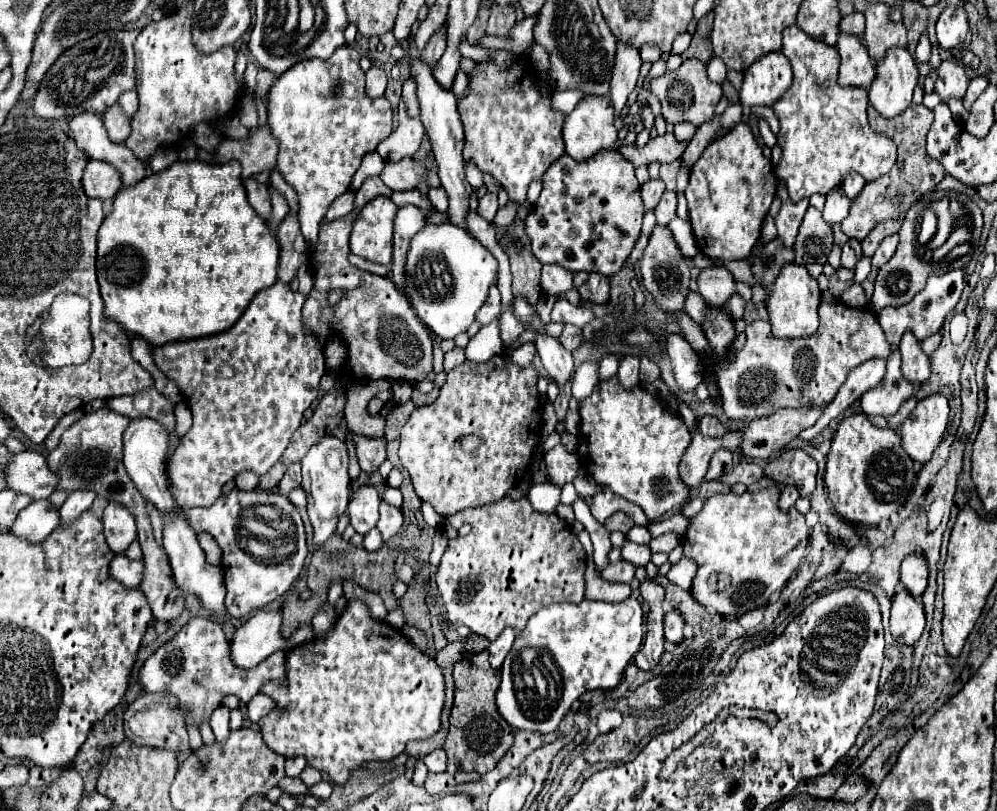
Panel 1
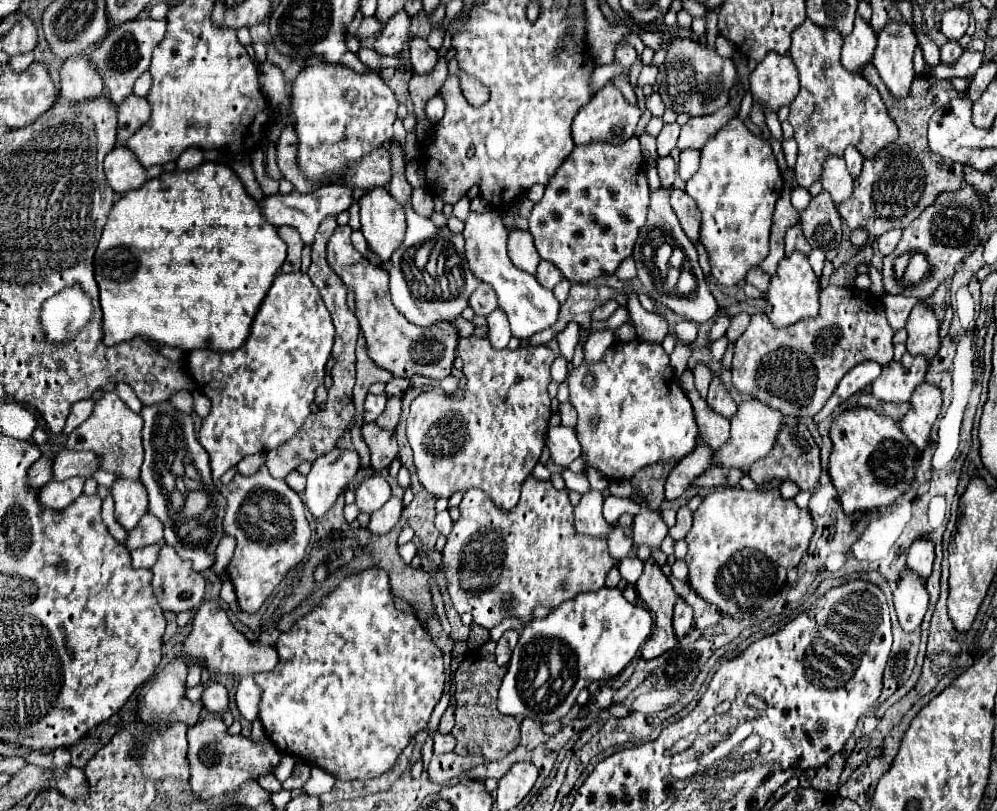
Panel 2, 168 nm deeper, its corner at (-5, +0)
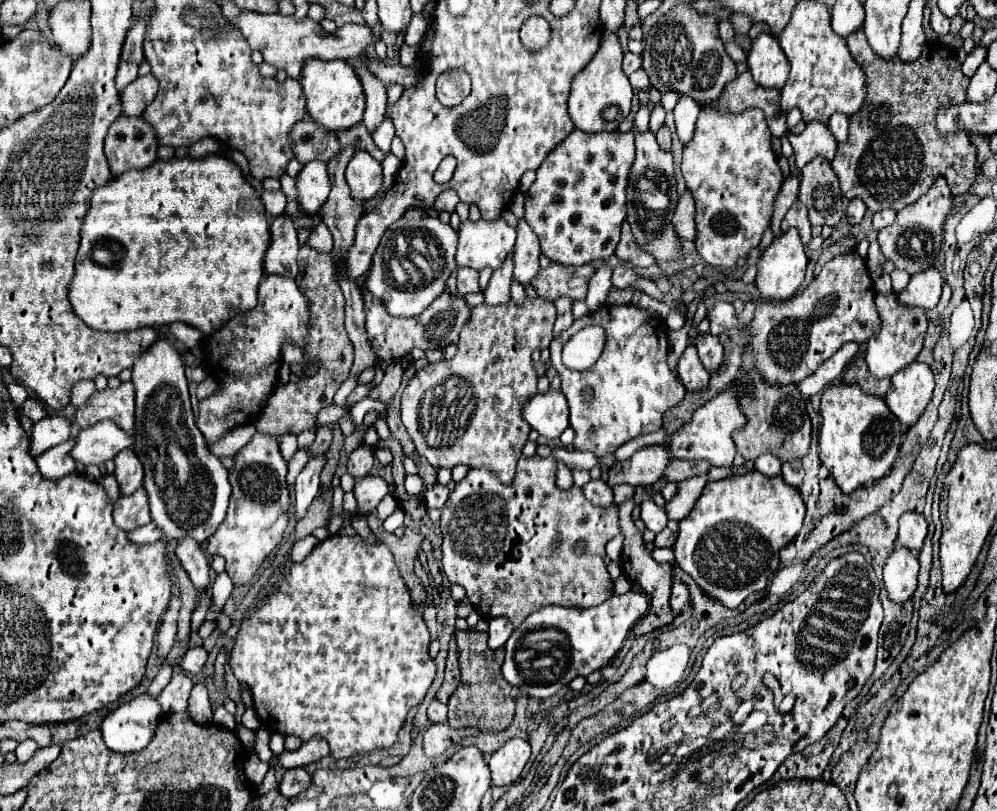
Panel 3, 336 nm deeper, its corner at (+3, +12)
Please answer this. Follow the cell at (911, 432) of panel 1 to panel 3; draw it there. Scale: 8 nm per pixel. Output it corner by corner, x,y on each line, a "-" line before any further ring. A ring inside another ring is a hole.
912,362
910,366
906,366
906,370
900,370
892,376
892,386
886,392
884,400
902,424
912,426
932,400
932,392
934,374
930,366

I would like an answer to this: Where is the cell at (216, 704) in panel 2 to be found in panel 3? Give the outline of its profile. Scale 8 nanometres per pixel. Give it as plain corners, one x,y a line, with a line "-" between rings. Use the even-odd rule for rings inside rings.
200,646
200,648
190,648
186,654
184,654
184,658
182,658
182,670
188,670
188,672
192,672
192,674
196,674
196,672
200,672
202,668
204,668
204,664
206,664
206,658
208,658
208,652

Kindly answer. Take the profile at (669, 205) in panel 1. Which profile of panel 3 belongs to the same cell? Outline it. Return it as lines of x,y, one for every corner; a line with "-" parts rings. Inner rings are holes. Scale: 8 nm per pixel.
686,192
678,206
676,206
676,212
672,216
672,226
674,226
674,232
678,238
682,240
696,240
696,226
694,226
694,200
690,198
690,194

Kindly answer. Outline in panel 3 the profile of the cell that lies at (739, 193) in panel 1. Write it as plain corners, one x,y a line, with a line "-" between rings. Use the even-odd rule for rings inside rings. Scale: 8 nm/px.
702,108
694,136
684,146
682,174
696,204
698,254
712,266
732,268
738,258
746,258
750,248
760,244
784,182
764,112
750,108
740,114
720,114

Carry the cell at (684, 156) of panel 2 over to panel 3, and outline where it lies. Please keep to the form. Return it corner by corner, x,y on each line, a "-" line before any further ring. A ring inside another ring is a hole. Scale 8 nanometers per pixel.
680,96
676,108
674,108
674,118
676,118
676,130
678,130
678,138
684,144
686,140
690,140
696,118
700,114
700,106
694,104
692,98
688,96

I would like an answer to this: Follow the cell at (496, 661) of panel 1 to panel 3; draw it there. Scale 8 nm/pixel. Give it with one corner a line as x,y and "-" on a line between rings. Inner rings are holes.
506,616
492,618
492,620
490,620
490,628
488,628
488,636
490,636
490,638
488,638
488,646
490,646
492,650
504,646
512,632
514,632
514,626
512,626
512,622
510,622

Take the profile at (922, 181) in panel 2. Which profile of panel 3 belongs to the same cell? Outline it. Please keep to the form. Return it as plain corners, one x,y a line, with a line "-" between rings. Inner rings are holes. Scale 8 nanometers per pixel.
858,28
854,34
850,34
846,38
846,42
848,42
848,48
852,46
850,54
860,64
860,68
866,76
866,102
850,118
848,140
844,144
838,144
838,150
836,150
834,162
832,162
834,172
840,178
842,194
848,200
862,198
872,212
878,212
884,208
892,208
898,212
904,206
922,198
940,174
948,180
952,196
960,196
960,194
968,192
980,174
980,166
976,160
978,150
970,142
970,134
966,134
966,132
940,134
936,130
938,108
966,102
966,86
968,86
970,78
966,78
962,74
956,52
952,48
944,46
940,40
928,40
924,44
920,56
914,62
902,62
898,56
884,60
876,52
872,52
862,28

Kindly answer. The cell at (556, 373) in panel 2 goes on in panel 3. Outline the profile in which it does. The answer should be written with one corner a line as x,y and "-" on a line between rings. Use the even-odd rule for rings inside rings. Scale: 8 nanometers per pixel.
566,312
566,314
558,316
558,318
556,318
556,326
554,326
554,336
562,334
564,330
568,330
568,328
572,326
572,322
574,322
574,316
572,316
572,312

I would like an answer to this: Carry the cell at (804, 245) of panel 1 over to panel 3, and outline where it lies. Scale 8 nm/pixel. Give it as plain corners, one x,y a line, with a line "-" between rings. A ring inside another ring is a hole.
816,156
802,170
798,200
806,204
812,226
834,226
840,222
844,214
840,182
836,172
832,170
832,164
826,158

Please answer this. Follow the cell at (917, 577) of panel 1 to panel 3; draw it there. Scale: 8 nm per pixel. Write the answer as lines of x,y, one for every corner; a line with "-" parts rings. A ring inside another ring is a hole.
906,512
900,516
900,532
898,532
898,544
910,548
912,552
918,552
924,544
928,530
928,522
924,514
918,512

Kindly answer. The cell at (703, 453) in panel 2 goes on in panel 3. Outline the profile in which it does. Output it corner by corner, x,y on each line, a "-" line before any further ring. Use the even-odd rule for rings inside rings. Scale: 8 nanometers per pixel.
646,446
634,452
628,460
616,462
610,468
608,484
630,484
630,486
646,486
654,484
662,478
666,464
670,462
670,456
666,454
664,446

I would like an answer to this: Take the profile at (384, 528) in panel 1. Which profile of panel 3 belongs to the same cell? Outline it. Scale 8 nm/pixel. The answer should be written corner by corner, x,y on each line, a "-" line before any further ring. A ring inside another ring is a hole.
364,476
356,478
354,496
358,502
358,512
368,516
376,512
378,502
388,494
388,484
380,476

